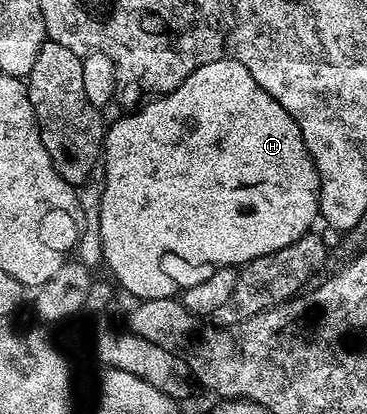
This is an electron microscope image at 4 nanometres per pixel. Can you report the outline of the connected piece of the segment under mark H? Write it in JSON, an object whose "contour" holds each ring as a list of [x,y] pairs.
{"contour":[[[223,59],[220,61],[213,61],[204,67],[200,67],[196,71],[192,71],[192,75],[188,75],[188,79],[184,79],[184,83],[180,83],[180,87],[176,87],[176,91],[166,93],[163,97],[155,97],[152,101],[147,101],[145,105],[141,106],[137,111],[127,112],[125,115],[119,116],[107,128],[104,138],[104,169],[106,165],[106,183],[101,186],[102,188],[102,207],[100,209],[100,239],[103,243],[103,257],[105,268],[110,268],[109,276],[113,278],[119,286],[123,285],[128,292],[132,293],[136,299],[144,301],[151,301],[152,299],[160,299],[161,297],[171,296],[172,290],[170,285],[166,282],[166,273],[162,270],[162,264],[165,263],[166,257],[174,256],[179,257],[188,265],[195,265],[196,268],[205,270],[207,267],[241,267],[247,261],[256,259],[260,255],[268,255],[272,251],[280,251],[280,247],[288,247],[288,243],[292,243],[296,239],[300,239],[305,233],[311,232],[312,226],[310,225],[319,216],[318,211],[318,172],[314,166],[312,155],[308,151],[308,147],[304,143],[304,135],[300,135],[300,127],[296,123],[296,119],[292,119],[292,115],[288,115],[288,111],[284,111],[284,107],[280,107],[280,103],[276,103],[276,99],[272,99],[268,95],[268,91],[264,91],[264,87],[260,87],[260,83],[256,83],[256,79],[252,79],[252,74],[248,72],[248,67],[244,67],[244,63],[233,59]]]}

